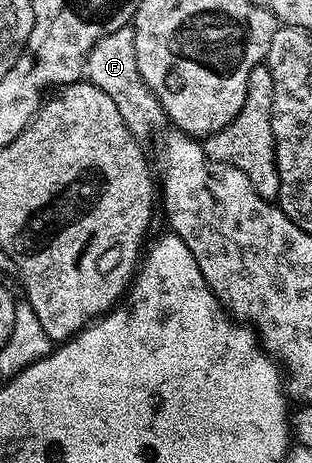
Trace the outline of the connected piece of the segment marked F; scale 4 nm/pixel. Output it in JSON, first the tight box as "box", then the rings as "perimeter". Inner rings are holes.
{"box":[85,25,168,141],"perimeter":[[[128,25],[119,31],[103,35],[93,45],[93,49],[87,55],[85,68],[86,82],[97,85],[101,93],[105,93],[117,105],[117,113],[121,113],[121,121],[133,133],[133,137],[140,141],[158,136],[164,130],[168,117],[163,112],[163,106],[158,97],[145,85],[141,77],[141,69],[137,69],[137,45],[135,44],[135,28]]]}

